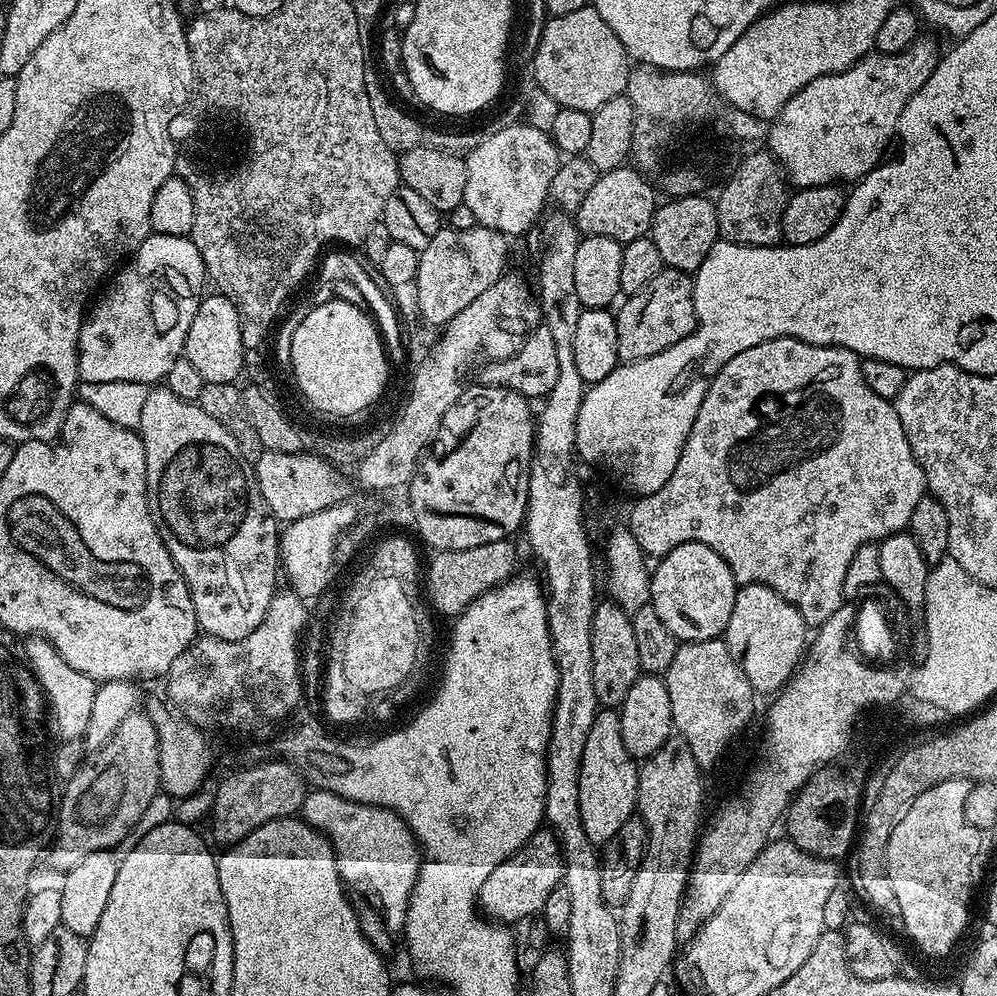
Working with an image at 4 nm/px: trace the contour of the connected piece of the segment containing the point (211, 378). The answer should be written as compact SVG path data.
M219 294L205 295L194 314L194 322L190 322L182 354L190 358L198 374L202 374L205 384L231 384L239 381L240 371L244 368L246 349L242 342L240 315L234 302Z

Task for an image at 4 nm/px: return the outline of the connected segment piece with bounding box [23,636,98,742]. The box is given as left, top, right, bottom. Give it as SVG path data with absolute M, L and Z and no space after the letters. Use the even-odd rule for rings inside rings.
M28 636L25 641L23 659L44 694L51 723L52 720L56 723L56 732L61 736L59 739L64 742L80 740L86 730L86 722L90 722L97 681L82 674L82 670L74 670L74 666L70 666L70 662L66 662L66 658L62 658L62 654L58 654L58 650L46 638Z

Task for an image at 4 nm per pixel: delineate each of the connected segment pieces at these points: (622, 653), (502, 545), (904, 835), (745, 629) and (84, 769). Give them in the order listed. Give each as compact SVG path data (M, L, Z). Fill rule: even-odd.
M601 599L592 611L590 650L597 705L608 710L619 709L626 694L630 694L630 686L634 686L634 682L642 673L638 662L638 646L634 643L632 617L617 604L613 604L611 599Z
M511 539L498 542L486 542L486 546L470 546L470 550L446 550L436 552L433 560L428 564L428 586L426 582L426 596L432 599L432 604L444 616L455 618L474 603L482 594L491 588L498 588L506 580L512 579L516 568L516 548Z
M946 780L939 782L938 786L934 786L930 790L926 790L919 794L918 798L914 798L912 805L906 810L906 814L898 822L898 826L894 826L894 830L890 834L890 842L888 843L888 873L890 874L890 883L894 886L894 894L898 894L898 910L900 911L899 923L904 923L904 928L908 931L908 936L925 952L928 956L944 956L956 943L960 940L960 935L964 932L964 927L968 924L968 900L972 900L974 893L968 888L968 864L972 864L973 852L976 852L976 832L964 822L961 816L961 800L964 800L965 785L959 780Z
M746 584L737 591L734 598L734 610L730 614L730 622L726 626L722 637L725 646L730 650L734 662L746 674L753 693L772 692L779 693L792 678L793 672L800 667L801 659L810 640L810 628L805 624L802 614L786 598L782 598L770 586L761 584Z
M137 710L126 714L114 730L114 734L98 749L92 761L81 763L80 768L63 785L64 797L58 800L58 827L54 832L52 848L52 864L60 868L61 873L69 872L86 854L106 852L115 849L130 834L130 830L142 818L146 806L150 806L150 798L161 791L160 783L160 743L158 730L154 726L151 715L147 711Z

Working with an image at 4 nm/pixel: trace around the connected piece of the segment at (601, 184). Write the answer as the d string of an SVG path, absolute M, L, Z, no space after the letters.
M632 166L597 175L594 187L587 192L586 198L582 198L582 206L574 214L577 230L584 236L617 240L621 246L634 242L634 238L649 235L658 199L655 190L648 185L648 179L645 173Z

